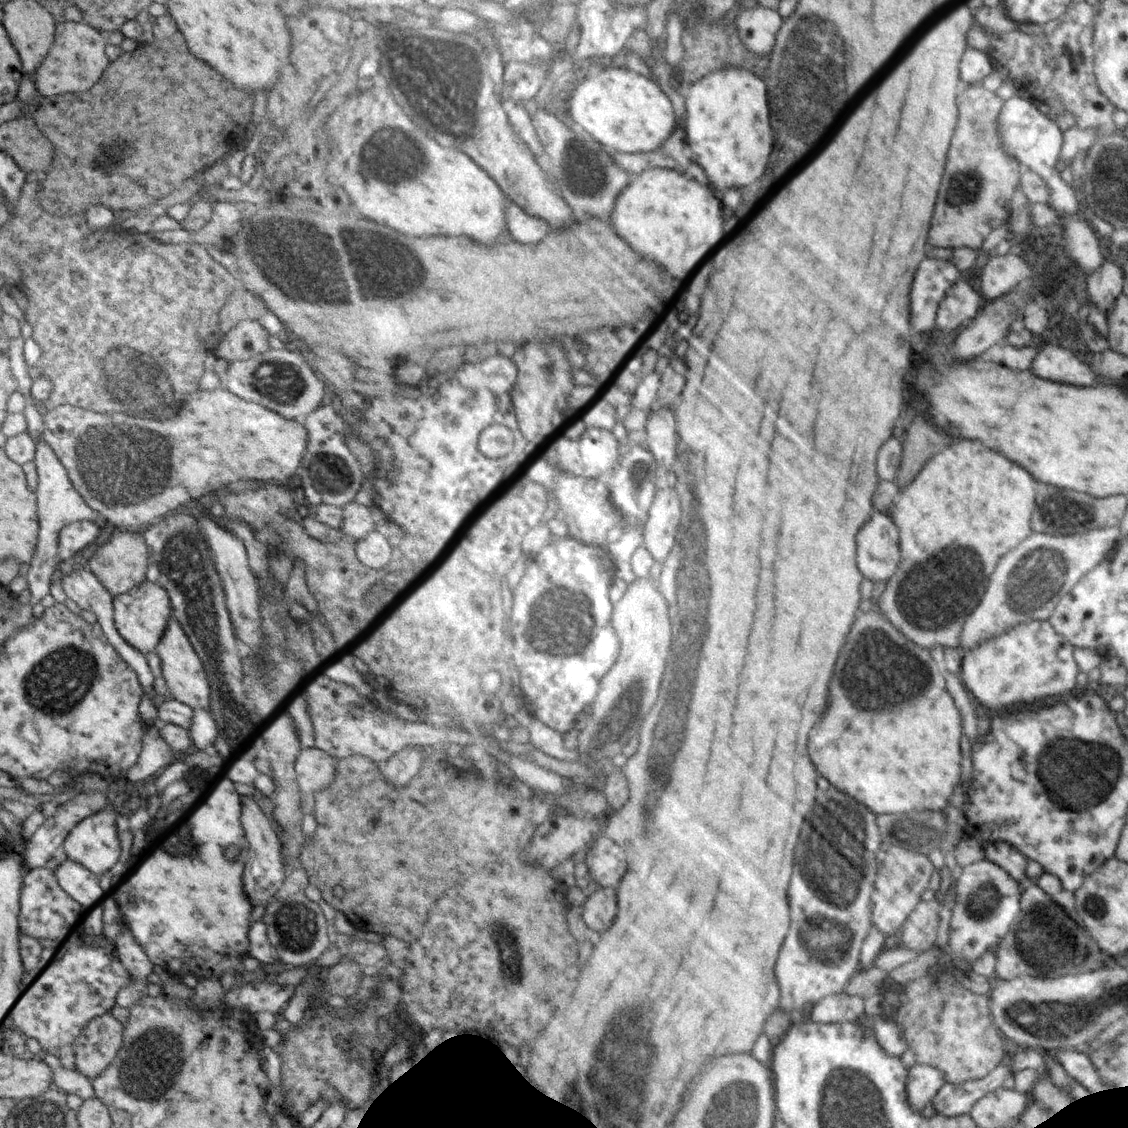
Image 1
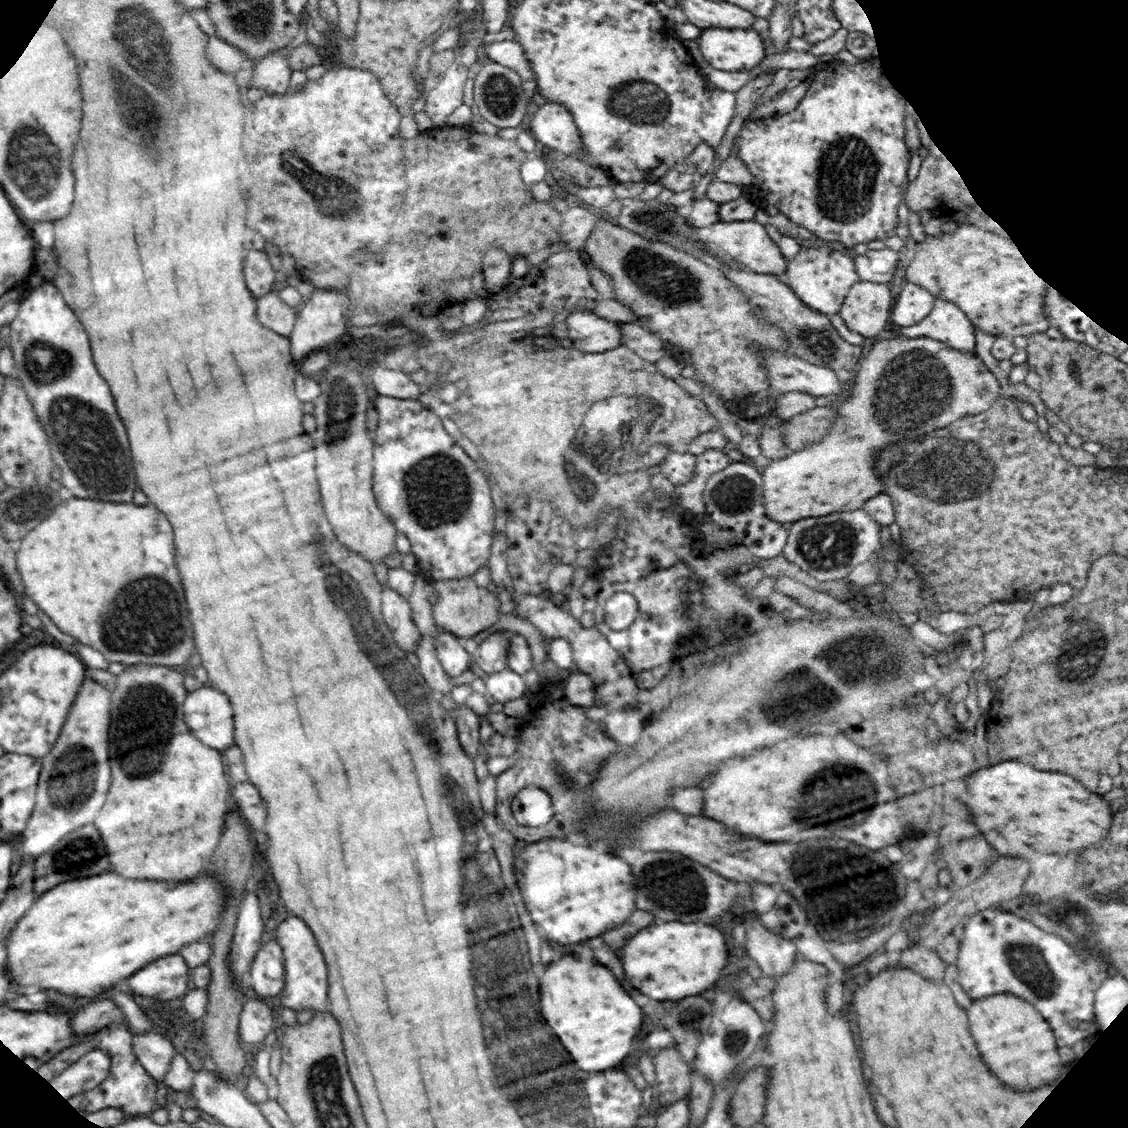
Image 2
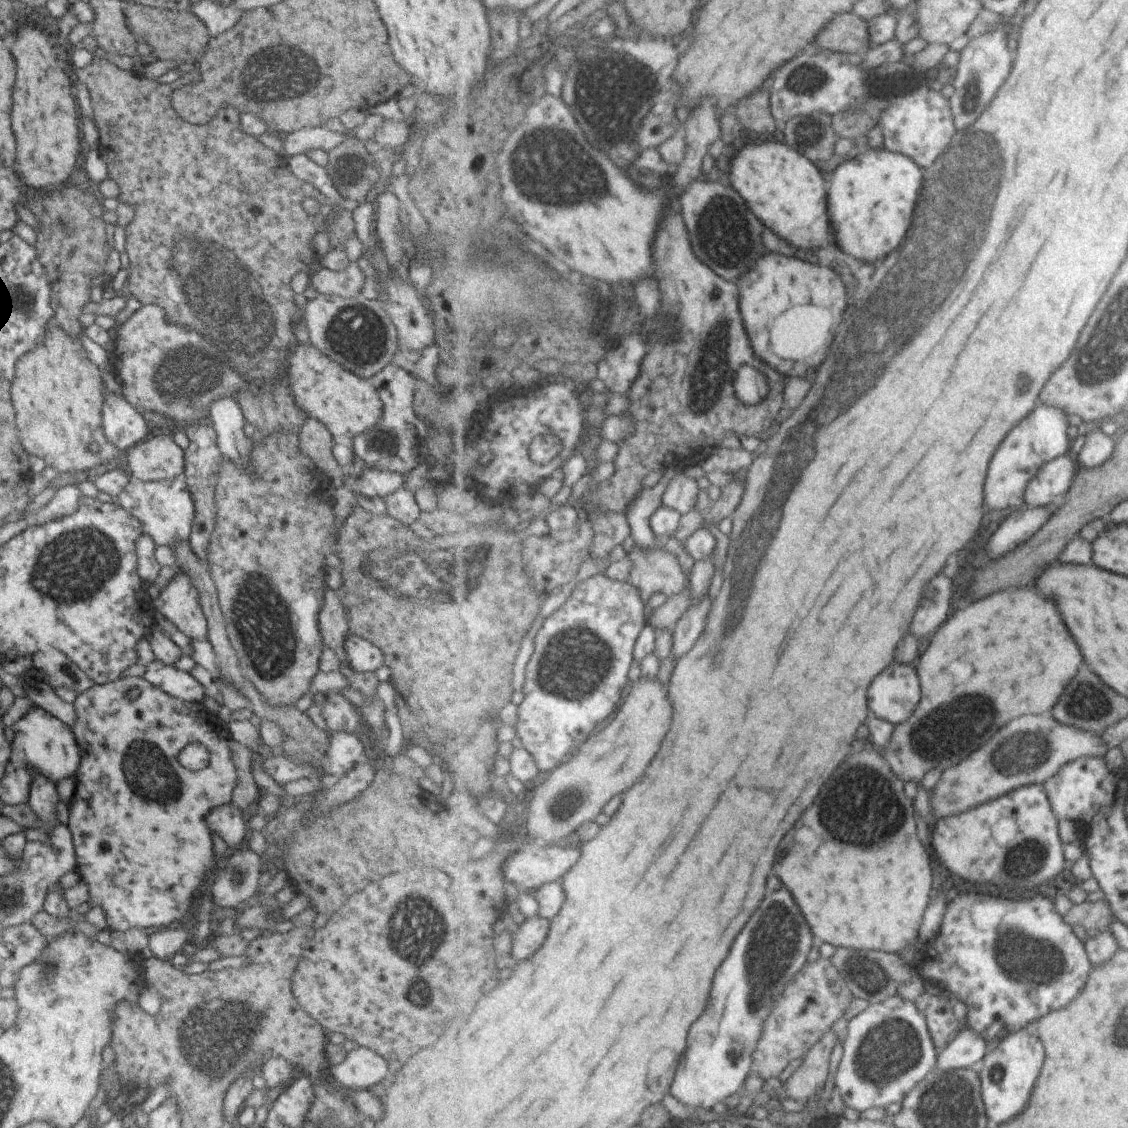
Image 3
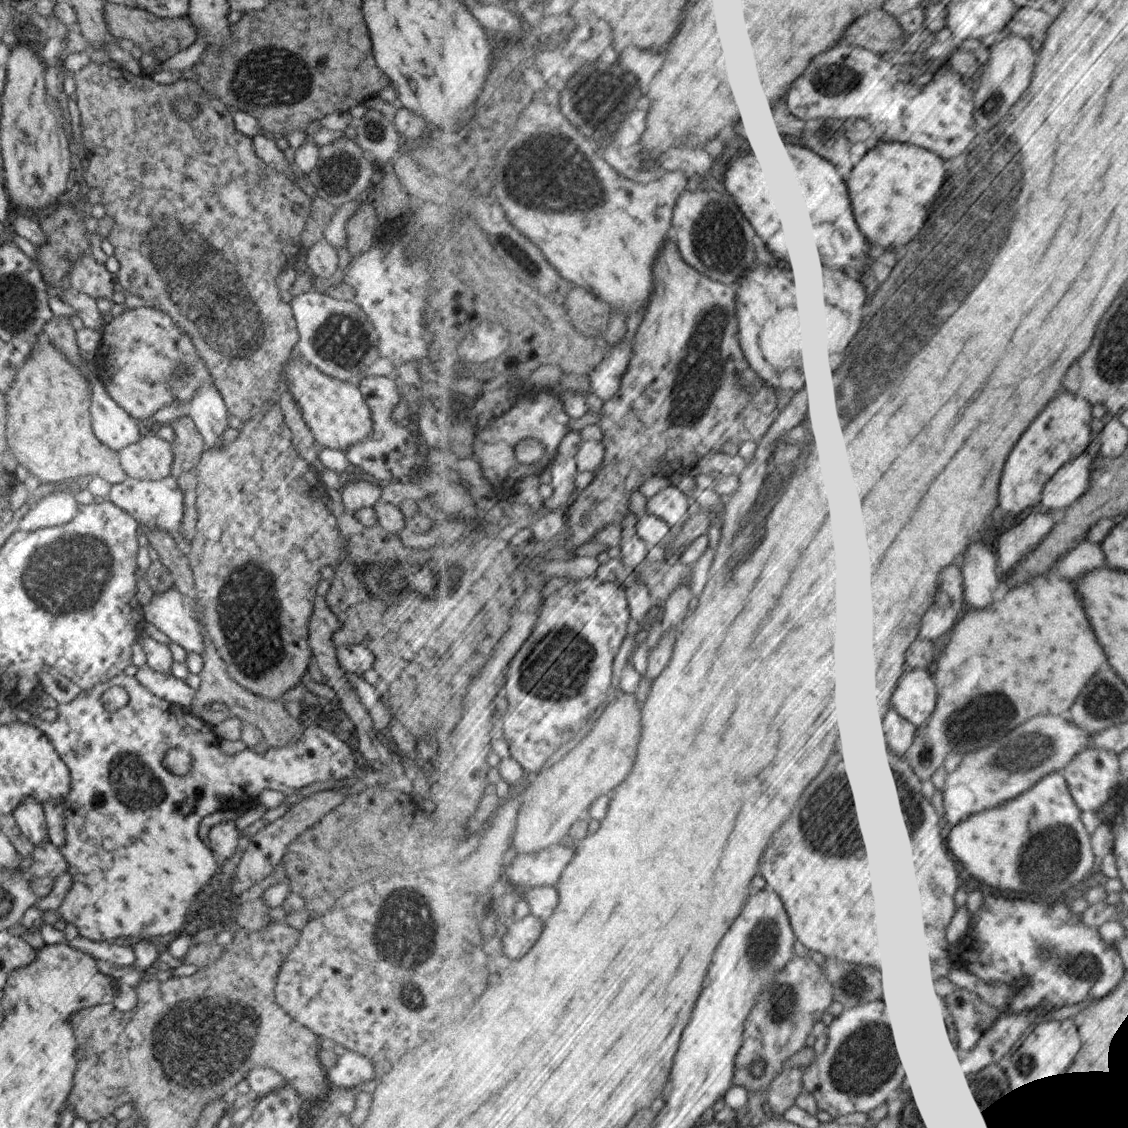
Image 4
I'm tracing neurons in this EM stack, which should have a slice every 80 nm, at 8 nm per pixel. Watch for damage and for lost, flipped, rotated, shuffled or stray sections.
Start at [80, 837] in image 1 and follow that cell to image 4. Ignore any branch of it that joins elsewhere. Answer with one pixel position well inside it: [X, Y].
[20, 762]

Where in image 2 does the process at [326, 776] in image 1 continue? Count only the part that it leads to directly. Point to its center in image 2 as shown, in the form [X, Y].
[576, 223]

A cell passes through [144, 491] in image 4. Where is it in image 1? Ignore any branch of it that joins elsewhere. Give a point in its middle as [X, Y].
[139, 618]

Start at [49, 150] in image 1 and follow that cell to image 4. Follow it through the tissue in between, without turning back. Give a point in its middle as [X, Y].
[161, 38]

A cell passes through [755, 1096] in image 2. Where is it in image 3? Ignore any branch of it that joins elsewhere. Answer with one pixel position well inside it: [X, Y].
[850, 34]

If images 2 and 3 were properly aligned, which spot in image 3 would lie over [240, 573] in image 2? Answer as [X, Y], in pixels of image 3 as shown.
[765, 760]

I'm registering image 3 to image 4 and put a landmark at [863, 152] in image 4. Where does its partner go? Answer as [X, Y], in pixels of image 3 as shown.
[846, 156]

